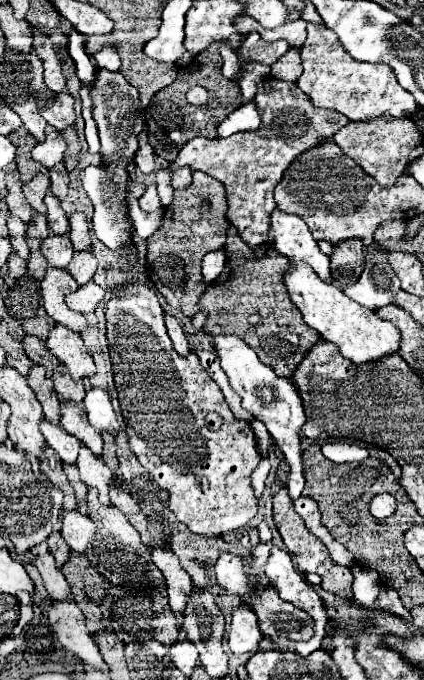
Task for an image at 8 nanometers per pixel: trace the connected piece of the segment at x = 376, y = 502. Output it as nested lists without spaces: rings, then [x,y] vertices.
[[[379,494],[379,496],[373,496],[373,500],[369,502],[369,512],[375,516],[375,518],[387,518],[395,512],[395,498],[391,498],[391,494]]]

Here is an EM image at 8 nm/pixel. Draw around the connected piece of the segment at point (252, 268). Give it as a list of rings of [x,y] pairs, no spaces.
[[[229,226],[225,244],[227,264],[223,274],[207,286],[207,292],[199,300],[199,310],[207,314],[207,334],[235,334],[247,346],[251,346],[265,366],[271,366],[277,376],[289,378],[299,366],[303,356],[319,340],[319,332],[311,330],[293,302],[289,302],[287,288],[283,286],[283,272],[289,268],[289,260],[275,252],[271,244],[251,250],[239,234]]]

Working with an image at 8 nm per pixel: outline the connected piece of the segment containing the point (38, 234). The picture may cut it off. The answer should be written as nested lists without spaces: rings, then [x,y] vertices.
[[[33,212],[31,216],[31,222],[27,224],[27,236],[31,238],[47,238],[51,232],[49,232],[49,226],[47,226],[47,218],[45,214],[39,214],[39,212]]]

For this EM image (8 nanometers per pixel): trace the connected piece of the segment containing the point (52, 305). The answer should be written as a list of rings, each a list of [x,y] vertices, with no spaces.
[[[53,266],[47,268],[45,278],[41,280],[41,296],[43,296],[45,312],[55,322],[59,322],[75,332],[81,332],[81,330],[85,330],[87,320],[83,318],[83,314],[69,310],[65,304],[65,292],[71,292],[77,288],[79,288],[79,284],[75,282],[75,278],[71,274],[67,274],[67,270],[53,268]]]

